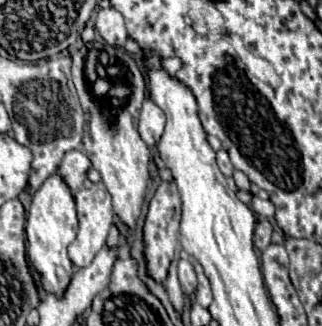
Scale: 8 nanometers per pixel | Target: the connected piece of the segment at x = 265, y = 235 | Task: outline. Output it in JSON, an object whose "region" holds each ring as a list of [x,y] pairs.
{"region":[[[261,218],[255,224],[255,238],[253,238],[257,250],[265,250],[271,244],[271,222],[267,218]]]}

